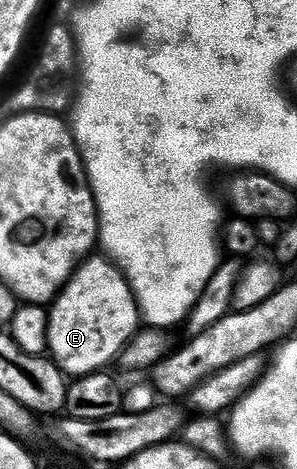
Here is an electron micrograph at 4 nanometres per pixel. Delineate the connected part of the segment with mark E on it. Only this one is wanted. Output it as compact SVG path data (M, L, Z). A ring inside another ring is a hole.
M94 254L78 265L66 287L58 293L49 305L50 325L48 326L48 352L55 364L67 377L91 376L93 372L103 371L107 366L119 359L126 345L140 331L140 313L138 303L134 300L134 292L130 283L122 275L118 265L102 254Z

